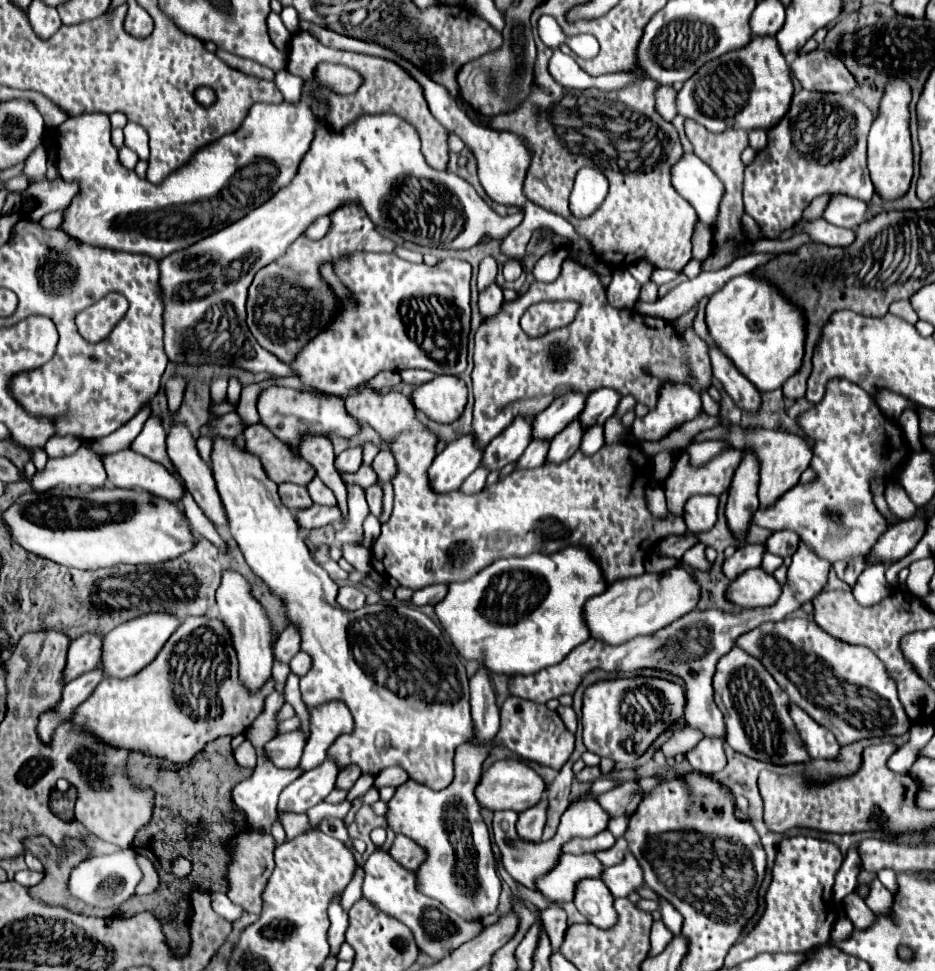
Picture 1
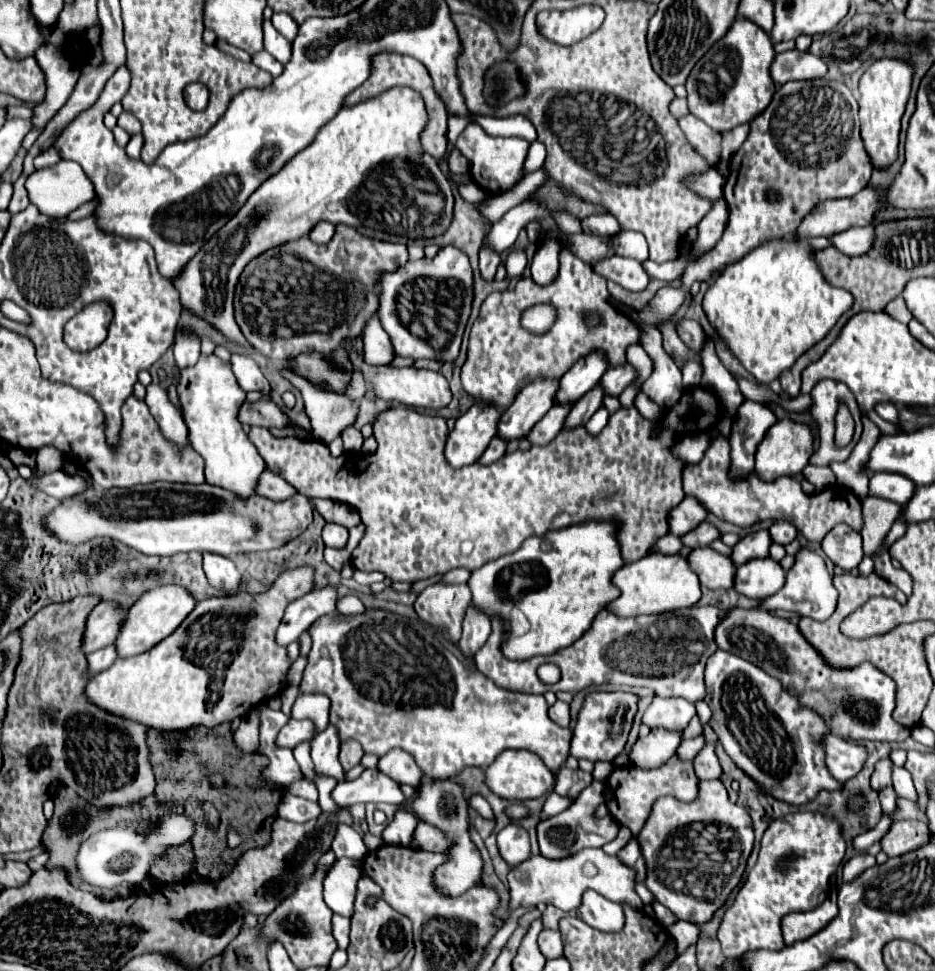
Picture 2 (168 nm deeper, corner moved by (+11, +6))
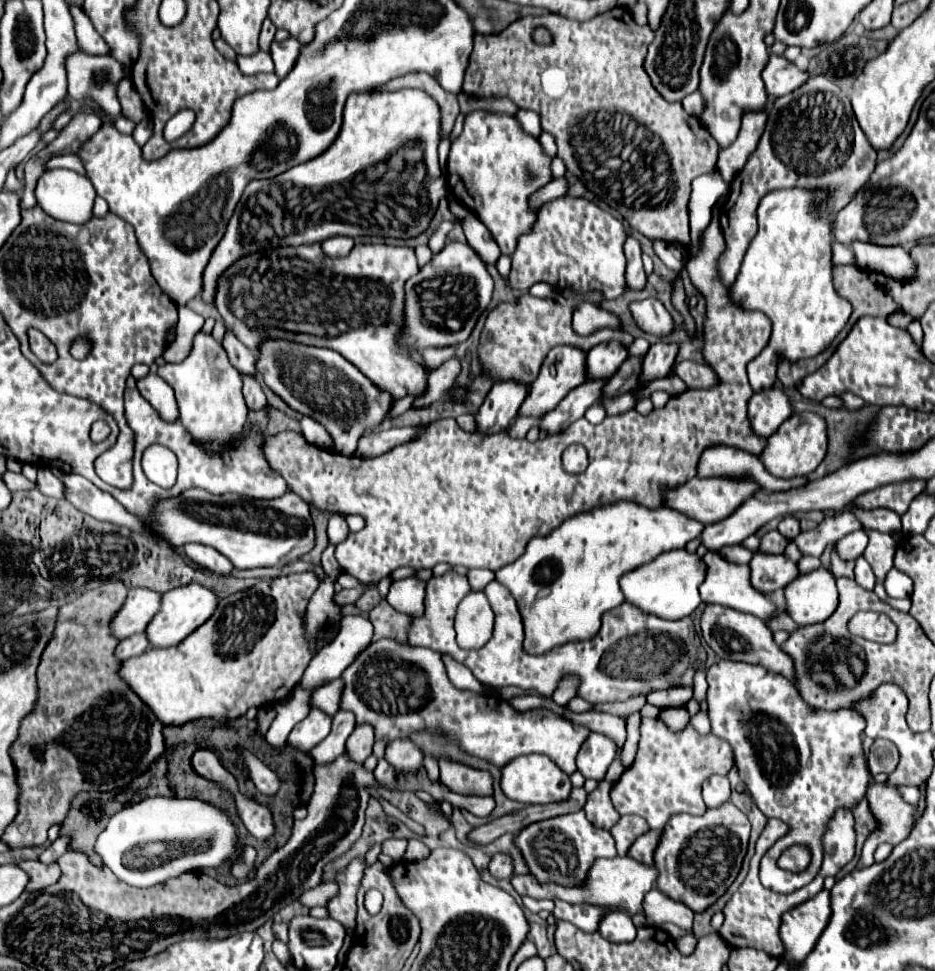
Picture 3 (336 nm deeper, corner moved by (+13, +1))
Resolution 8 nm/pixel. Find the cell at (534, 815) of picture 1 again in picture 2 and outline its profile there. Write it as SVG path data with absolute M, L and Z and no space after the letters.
M511 822L497 834L497 846L505 862L511 866L517 866L531 856L529 832L517 822Z

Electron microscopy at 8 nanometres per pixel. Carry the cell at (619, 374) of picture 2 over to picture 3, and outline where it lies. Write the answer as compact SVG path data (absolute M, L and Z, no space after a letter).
M655 343L655 345L651 345L649 353L643 357L643 373L639 379L649 381L649 379L669 375L677 353L679 353L677 343Z

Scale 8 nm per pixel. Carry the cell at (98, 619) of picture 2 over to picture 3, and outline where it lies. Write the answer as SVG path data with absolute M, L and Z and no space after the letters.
M143 587L129 589L125 605L115 613L111 623L113 633L119 639L125 639L133 633L143 633L147 623L155 617L155 611L159 611L159 599L161 593L147 591Z

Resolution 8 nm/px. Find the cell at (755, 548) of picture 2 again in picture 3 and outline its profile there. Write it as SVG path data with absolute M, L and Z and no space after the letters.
M769 531L763 539L761 539L761 551L767 551L767 553L783 553L785 547L789 545L789 541L779 535L779 531Z

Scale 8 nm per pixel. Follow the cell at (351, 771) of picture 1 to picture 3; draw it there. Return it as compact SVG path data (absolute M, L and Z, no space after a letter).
M367 723L357 725L355 731L351 733L351 737L347 739L347 753L351 755L353 761L363 763L371 755L373 743L375 743L375 731L373 731L373 727L367 725Z

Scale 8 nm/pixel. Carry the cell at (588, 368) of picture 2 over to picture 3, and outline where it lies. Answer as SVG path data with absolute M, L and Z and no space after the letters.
M601 343L587 353L587 377L607 379L621 367L627 357L629 347L619 347L619 343Z

